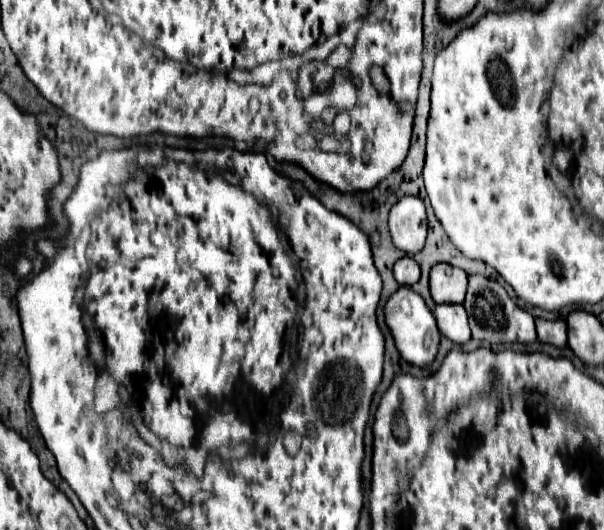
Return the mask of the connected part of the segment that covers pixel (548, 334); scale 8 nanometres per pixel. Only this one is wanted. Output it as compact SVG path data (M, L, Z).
M536 318L536 336L540 342L566 346L566 322L550 322Z

